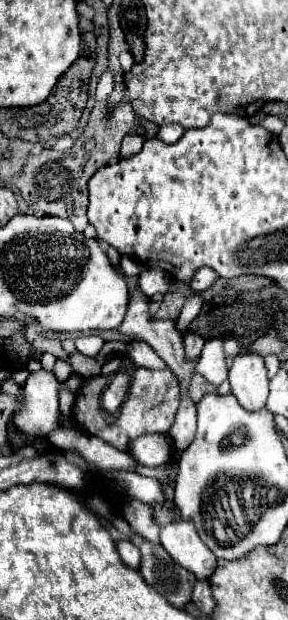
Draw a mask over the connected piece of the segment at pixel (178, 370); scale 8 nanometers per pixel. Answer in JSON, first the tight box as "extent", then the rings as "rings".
{"extent":[119,288,197,376],"rings":[[[137,288],[131,302],[129,302],[129,310],[127,310],[127,316],[123,320],[123,324],[119,326],[119,330],[123,334],[131,334],[135,336],[137,340],[143,340],[147,342],[157,354],[159,358],[163,358],[163,362],[169,366],[169,370],[175,374],[175,376],[193,376],[195,374],[195,364],[197,360],[187,360],[185,358],[185,348],[183,348],[183,336],[181,332],[175,328],[175,322],[171,320],[153,320],[149,316],[149,300],[141,294],[141,290]]]}

